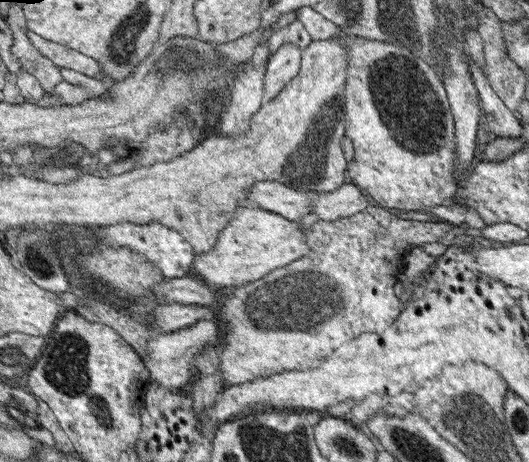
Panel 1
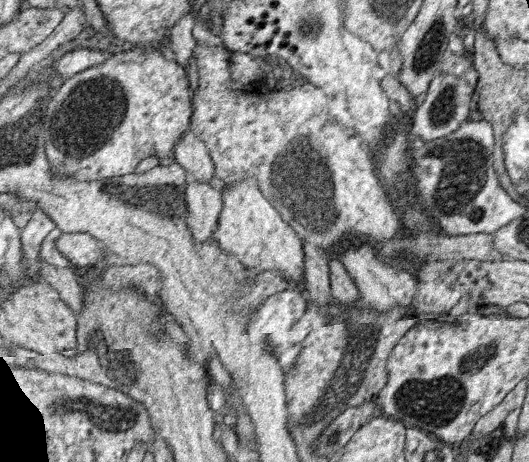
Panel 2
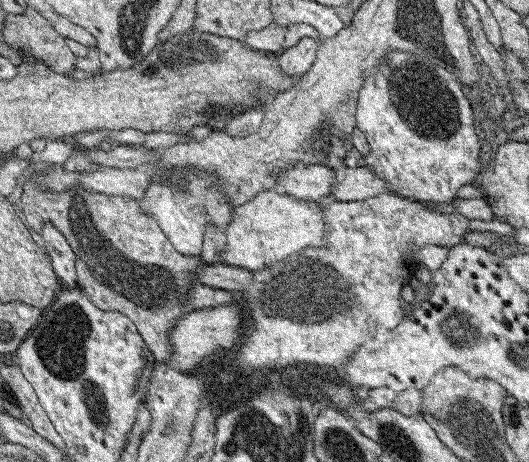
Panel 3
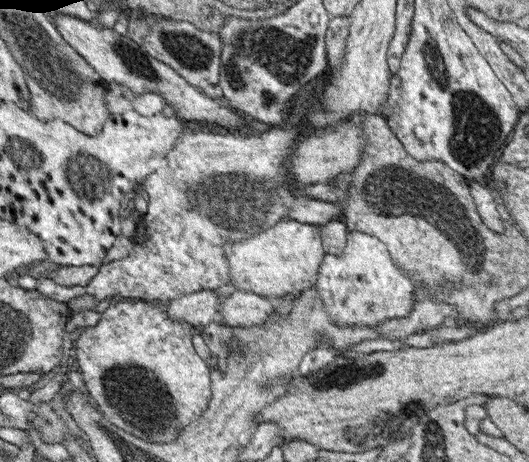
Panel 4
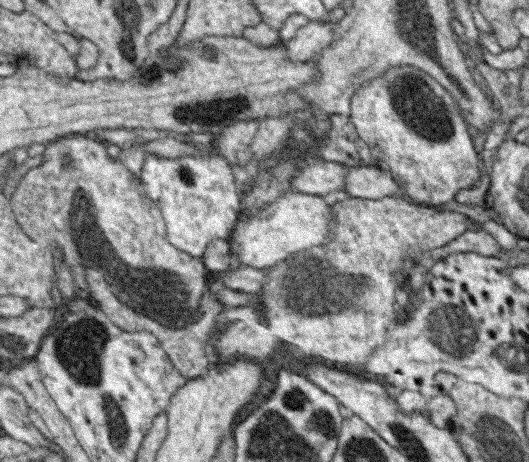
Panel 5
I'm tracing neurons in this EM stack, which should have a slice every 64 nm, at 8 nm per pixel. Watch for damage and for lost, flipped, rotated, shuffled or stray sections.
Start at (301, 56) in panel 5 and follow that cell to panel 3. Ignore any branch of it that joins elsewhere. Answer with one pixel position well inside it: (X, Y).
(296, 61)

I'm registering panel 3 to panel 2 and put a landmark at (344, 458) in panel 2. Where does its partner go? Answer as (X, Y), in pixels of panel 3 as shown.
(25, 237)

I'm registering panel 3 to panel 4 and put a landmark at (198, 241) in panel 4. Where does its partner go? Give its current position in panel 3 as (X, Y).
(359, 253)

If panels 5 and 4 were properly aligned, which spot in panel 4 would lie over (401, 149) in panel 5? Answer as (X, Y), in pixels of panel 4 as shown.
(153, 350)

